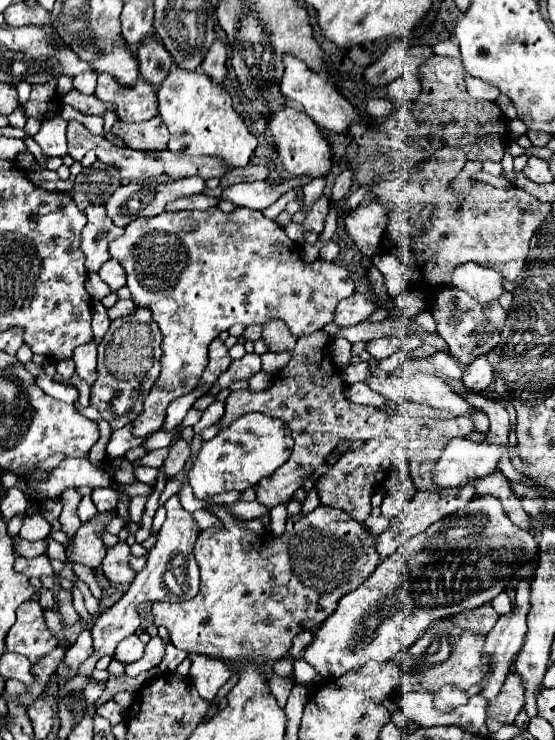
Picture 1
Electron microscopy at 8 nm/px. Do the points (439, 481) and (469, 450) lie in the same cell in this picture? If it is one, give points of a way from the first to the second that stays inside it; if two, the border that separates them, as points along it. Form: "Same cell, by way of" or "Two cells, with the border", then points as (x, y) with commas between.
Same cell, by way of (456, 466)

